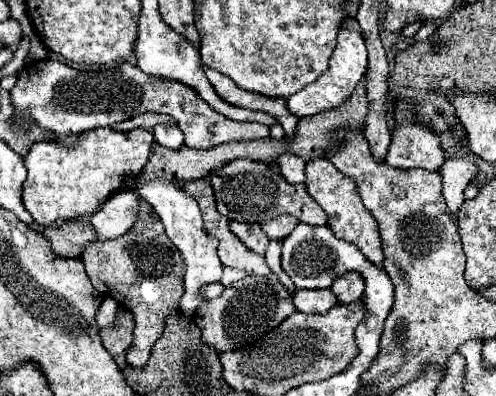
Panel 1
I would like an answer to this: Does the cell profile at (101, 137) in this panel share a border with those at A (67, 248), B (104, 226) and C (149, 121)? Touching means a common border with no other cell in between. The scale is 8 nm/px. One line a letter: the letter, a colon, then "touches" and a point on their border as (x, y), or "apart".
A: touches (76, 220)
B: touches (105, 201)
C: touches (130, 130)

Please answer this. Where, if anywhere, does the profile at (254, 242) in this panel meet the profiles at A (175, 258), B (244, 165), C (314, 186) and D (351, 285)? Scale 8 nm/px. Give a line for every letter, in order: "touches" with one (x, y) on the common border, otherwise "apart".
A: apart
B: touches (244, 222)
C: apart
D: apart

